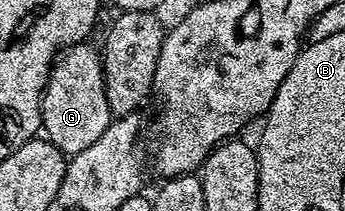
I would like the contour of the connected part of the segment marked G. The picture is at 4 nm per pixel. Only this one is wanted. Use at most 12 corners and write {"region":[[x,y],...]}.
{"region":[[89,44],[56,59],[42,131],[68,158],[113,119]]}

